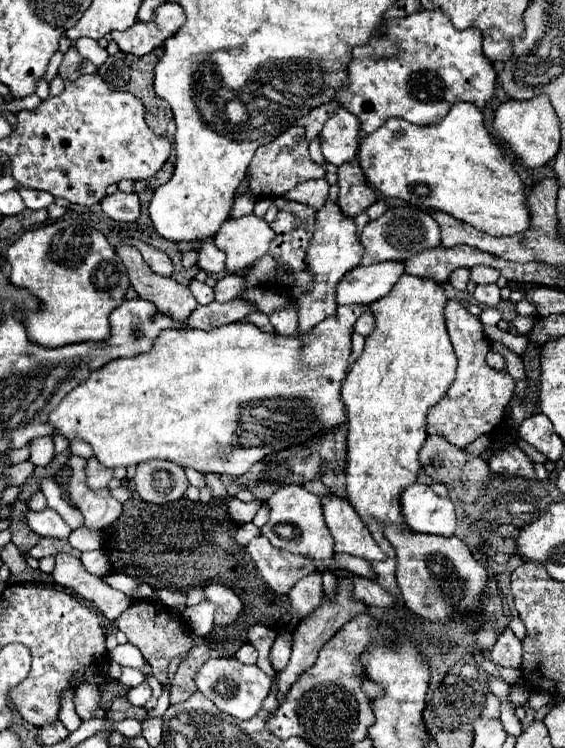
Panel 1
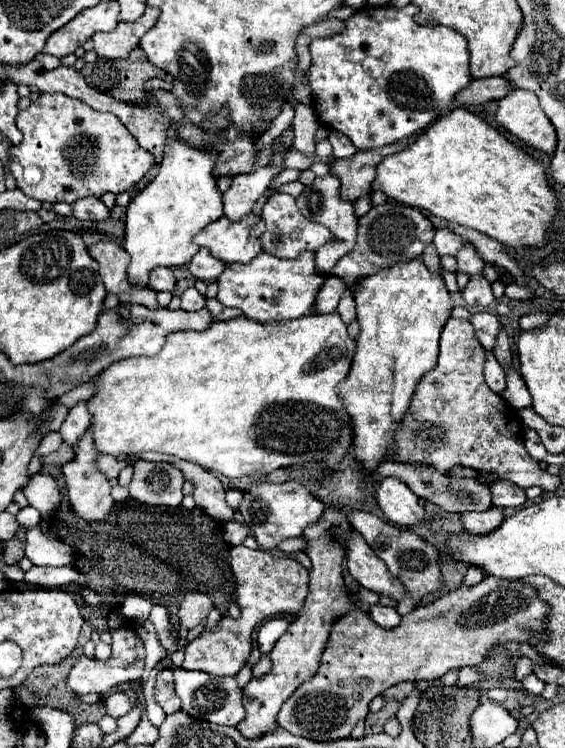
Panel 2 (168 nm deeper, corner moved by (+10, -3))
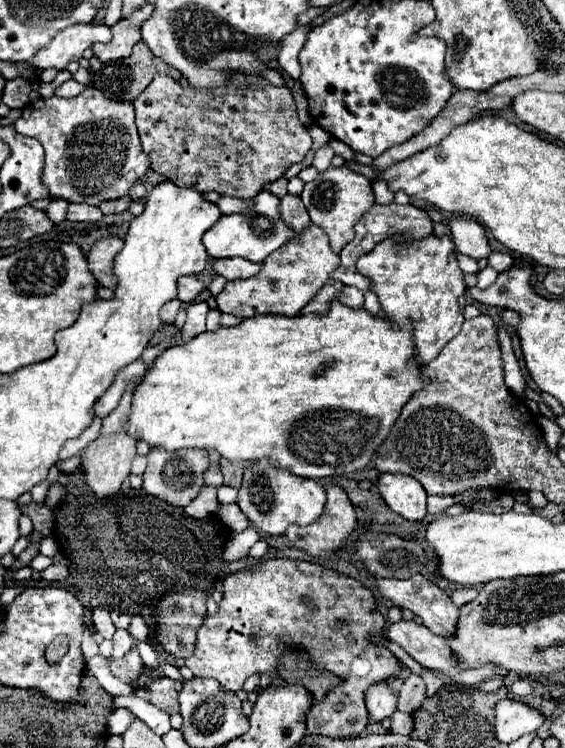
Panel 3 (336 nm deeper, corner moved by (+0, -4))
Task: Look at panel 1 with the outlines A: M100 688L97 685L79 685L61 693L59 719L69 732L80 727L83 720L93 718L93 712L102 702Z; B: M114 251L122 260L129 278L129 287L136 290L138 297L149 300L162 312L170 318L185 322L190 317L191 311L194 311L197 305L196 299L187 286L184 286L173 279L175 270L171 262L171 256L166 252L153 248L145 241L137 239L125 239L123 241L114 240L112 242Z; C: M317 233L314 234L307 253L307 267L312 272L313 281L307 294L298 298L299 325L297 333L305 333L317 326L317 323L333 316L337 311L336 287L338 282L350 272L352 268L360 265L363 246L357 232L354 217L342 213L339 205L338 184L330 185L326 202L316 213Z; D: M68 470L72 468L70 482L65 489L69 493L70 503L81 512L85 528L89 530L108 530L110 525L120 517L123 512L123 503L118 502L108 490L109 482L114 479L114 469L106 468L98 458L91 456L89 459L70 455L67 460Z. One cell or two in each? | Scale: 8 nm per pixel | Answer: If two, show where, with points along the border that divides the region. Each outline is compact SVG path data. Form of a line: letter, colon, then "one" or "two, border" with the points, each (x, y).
A: two, border (75, 688), (74, 709), (83, 719)
B: two, border (124, 241), (135, 245), (143, 260), (156, 273), (172, 277)
C: one
D: two, border (88, 459), (85, 468), (86, 483), (93, 489), (107, 487)

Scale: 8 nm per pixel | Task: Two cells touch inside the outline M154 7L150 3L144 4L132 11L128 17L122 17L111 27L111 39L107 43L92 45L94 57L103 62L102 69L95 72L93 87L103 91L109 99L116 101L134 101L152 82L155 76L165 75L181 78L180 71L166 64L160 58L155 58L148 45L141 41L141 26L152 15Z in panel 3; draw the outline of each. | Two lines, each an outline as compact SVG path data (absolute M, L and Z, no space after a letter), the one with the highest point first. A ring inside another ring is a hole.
M144 4L132 11L128 17L122 17L111 27L111 39L107 43L92 45L94 57L103 63L124 59L132 54L133 47L141 42L141 26L152 15L154 7Z
M141 41L137 42L133 47L130 56L117 61L103 63L101 71L95 72L93 75L93 87L103 91L109 99L116 101L134 101L157 75L171 76L175 80L181 78L180 71L170 66L170 64L166 64L160 58L155 58L152 52L150 52L148 45Z

